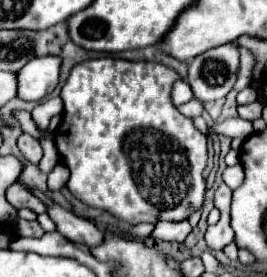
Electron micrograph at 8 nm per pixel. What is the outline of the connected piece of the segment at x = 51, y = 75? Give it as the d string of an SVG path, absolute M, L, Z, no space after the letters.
M55 55L37 57L31 63L27 63L17 75L19 75L19 91L17 97L23 101L41 101L45 95L49 95L61 75L61 59Z

